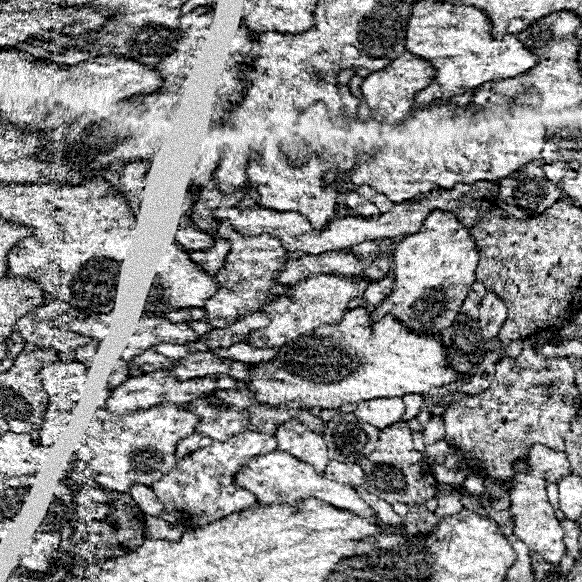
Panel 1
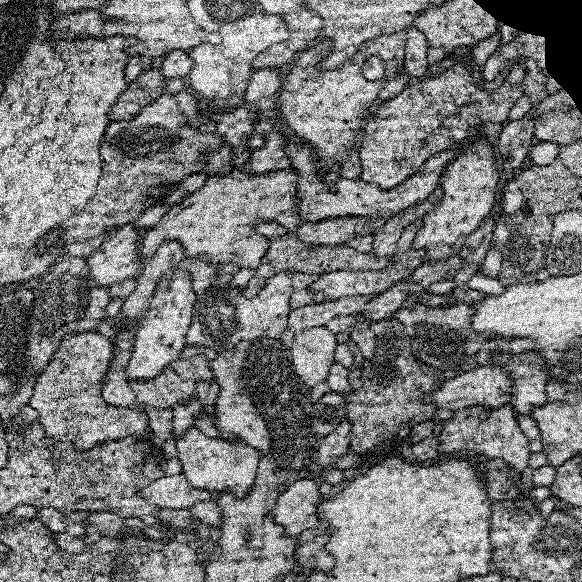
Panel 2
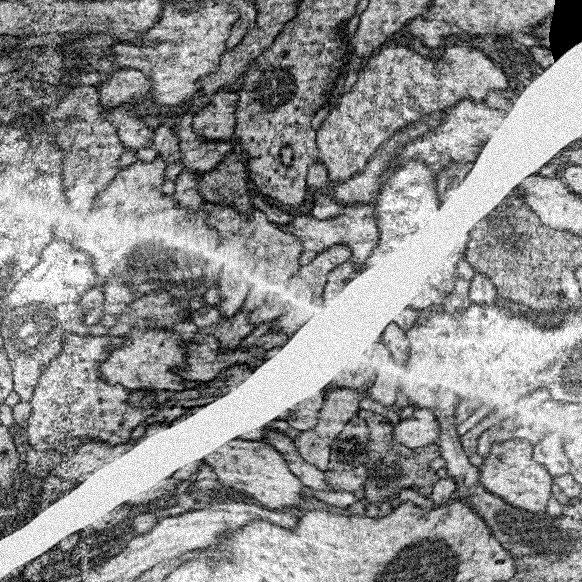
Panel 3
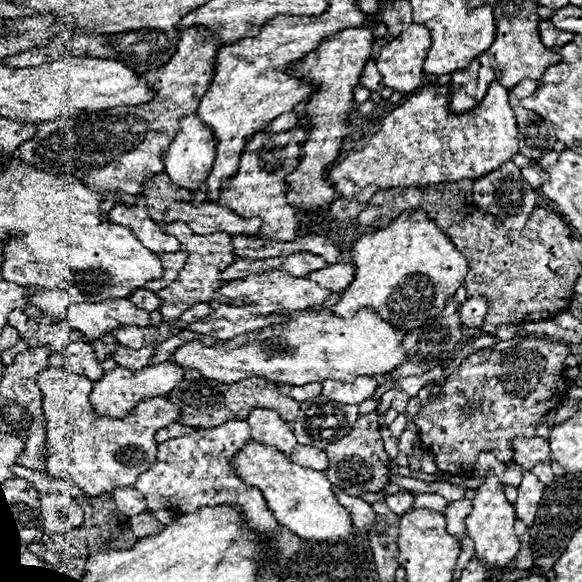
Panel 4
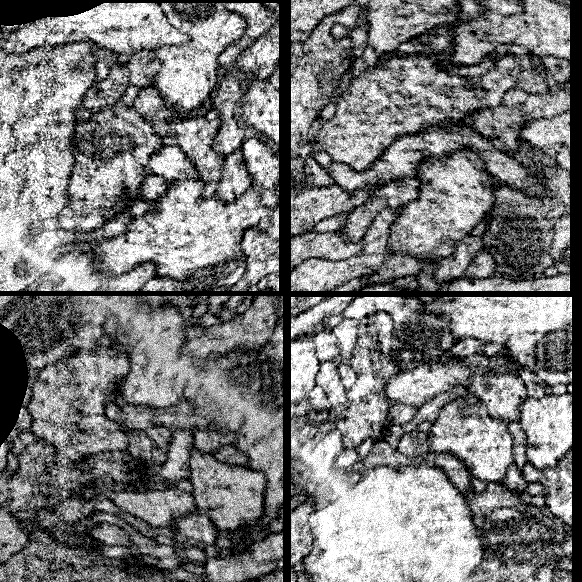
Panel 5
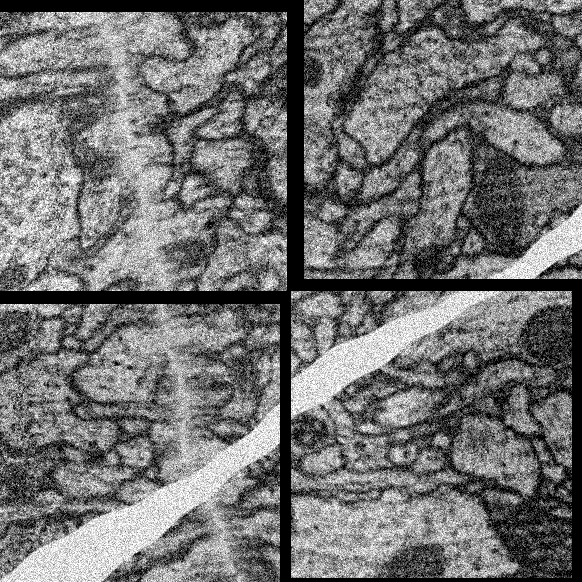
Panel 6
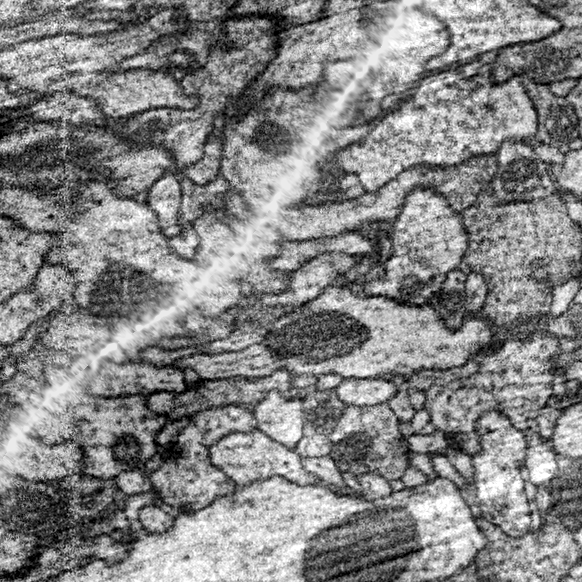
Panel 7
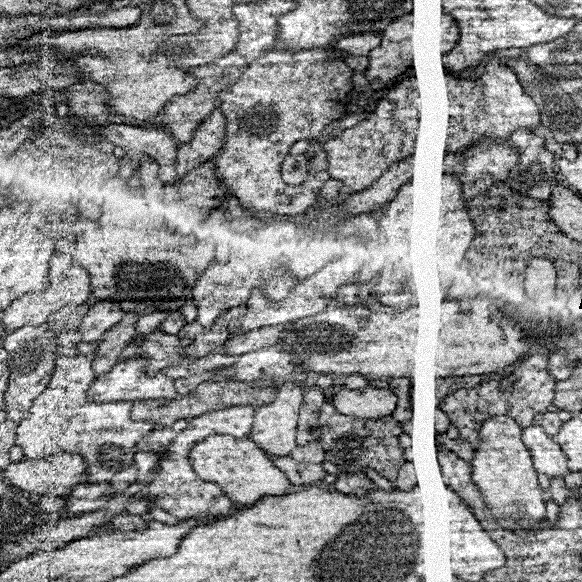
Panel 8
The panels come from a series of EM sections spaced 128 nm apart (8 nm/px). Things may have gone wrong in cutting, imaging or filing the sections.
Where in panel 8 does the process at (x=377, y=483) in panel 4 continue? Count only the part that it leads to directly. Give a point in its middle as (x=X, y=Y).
(x=349, y=445)

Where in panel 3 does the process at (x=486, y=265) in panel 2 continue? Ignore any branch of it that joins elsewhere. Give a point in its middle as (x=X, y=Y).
(x=482, y=291)

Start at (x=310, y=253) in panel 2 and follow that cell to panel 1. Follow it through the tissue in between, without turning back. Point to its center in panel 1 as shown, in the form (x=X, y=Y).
(x=249, y=278)

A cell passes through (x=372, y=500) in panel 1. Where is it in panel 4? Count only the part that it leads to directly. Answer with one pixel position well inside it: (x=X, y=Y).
(x=362, y=513)

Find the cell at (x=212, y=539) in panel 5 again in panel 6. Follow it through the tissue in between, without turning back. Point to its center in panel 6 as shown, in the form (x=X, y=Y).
(x=141, y=491)

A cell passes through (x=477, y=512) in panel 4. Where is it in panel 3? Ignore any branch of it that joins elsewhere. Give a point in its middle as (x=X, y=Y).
(x=508, y=471)

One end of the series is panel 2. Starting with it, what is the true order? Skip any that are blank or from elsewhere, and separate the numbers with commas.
2, 5, 6, 3, 8, 7, 1, 4

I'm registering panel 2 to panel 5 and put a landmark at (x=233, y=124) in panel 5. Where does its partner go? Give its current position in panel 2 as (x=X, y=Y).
(x=254, y=125)

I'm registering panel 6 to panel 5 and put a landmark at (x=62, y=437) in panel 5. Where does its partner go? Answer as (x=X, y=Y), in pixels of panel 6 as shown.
(x=25, y=430)

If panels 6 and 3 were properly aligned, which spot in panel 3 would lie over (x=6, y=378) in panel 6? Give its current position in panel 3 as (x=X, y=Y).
(x=50, y=362)

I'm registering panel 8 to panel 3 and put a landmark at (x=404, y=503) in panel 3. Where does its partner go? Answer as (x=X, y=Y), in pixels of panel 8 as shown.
(x=369, y=475)

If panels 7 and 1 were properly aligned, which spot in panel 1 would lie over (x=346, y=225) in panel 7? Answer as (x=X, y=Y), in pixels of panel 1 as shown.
(x=372, y=236)

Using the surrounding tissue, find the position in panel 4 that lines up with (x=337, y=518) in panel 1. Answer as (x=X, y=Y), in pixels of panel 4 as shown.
(x=298, y=501)

